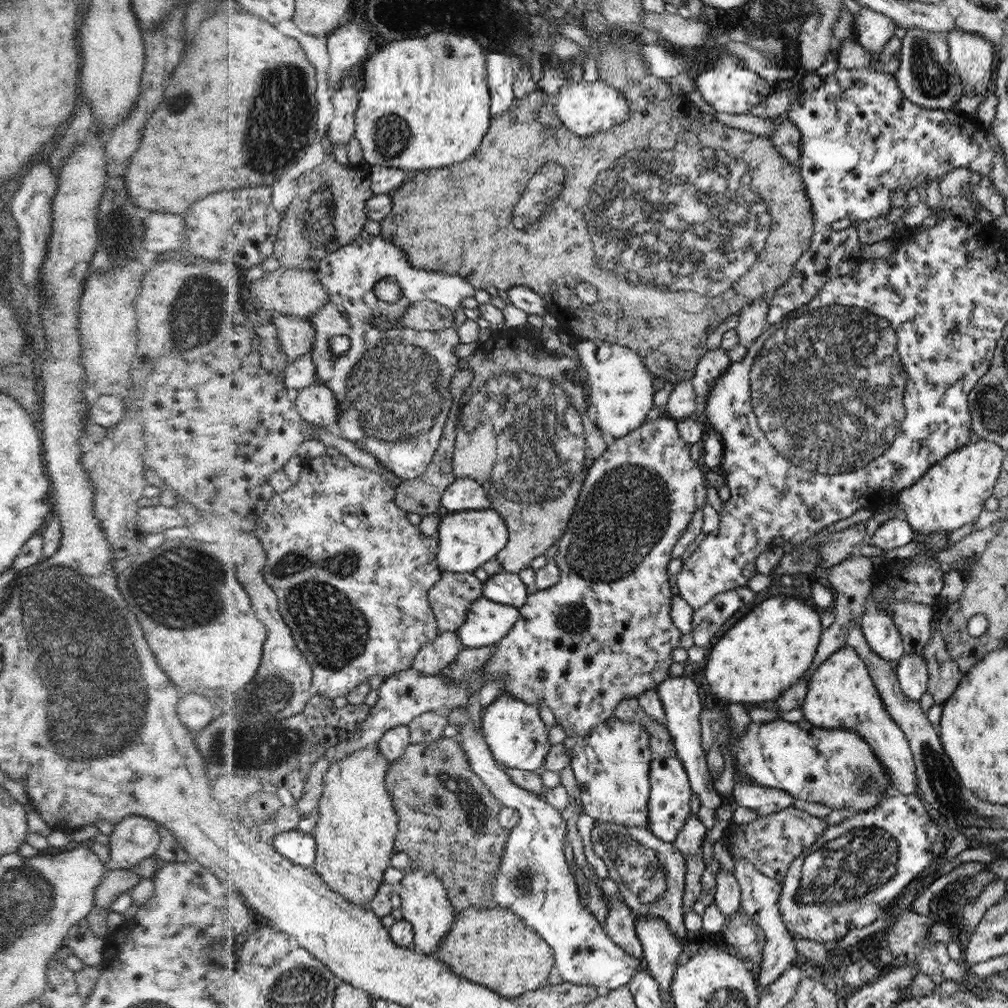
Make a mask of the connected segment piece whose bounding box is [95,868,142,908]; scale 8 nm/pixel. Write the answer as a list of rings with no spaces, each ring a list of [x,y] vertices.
[[[106,869],[102,880],[95,890],[95,906],[110,908],[114,900],[123,892],[130,892],[131,888],[142,878],[126,869]]]

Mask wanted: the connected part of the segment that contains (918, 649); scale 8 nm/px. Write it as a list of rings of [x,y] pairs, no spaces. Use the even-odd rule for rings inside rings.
[[[909,600],[890,601],[887,608],[903,637],[904,654],[922,654],[932,632],[933,609]]]

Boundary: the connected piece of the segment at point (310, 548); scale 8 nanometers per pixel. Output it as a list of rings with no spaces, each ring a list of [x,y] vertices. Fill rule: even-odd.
[[[344,452],[340,454],[340,457],[333,457],[327,453],[315,458],[310,457],[304,461],[300,480],[284,494],[276,493],[274,502],[267,508],[256,530],[255,536],[269,554],[269,561],[265,568],[267,581],[279,593],[280,610],[295,632],[299,647],[303,649],[308,660],[311,660],[315,673],[315,690],[330,699],[348,697],[350,692],[367,684],[374,676],[382,677],[387,681],[398,672],[414,668],[416,657],[427,644],[434,642],[443,634],[430,597],[432,588],[445,577],[445,571],[439,563],[439,537],[427,535],[421,527],[409,519],[409,512],[397,503],[397,494],[398,489],[394,482],[374,470],[355,463]]]

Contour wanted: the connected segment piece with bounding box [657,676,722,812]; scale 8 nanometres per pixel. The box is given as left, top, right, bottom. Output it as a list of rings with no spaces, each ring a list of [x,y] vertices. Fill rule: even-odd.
[[[678,676],[668,678],[657,688],[657,694],[662,702],[666,727],[670,730],[672,738],[675,738],[676,750],[679,750],[677,758],[683,760],[688,776],[691,777],[692,788],[699,796],[702,807],[718,812],[722,806],[722,796],[713,787],[713,781],[707,771],[707,756],[702,749],[700,715],[704,710],[698,686],[693,678]]]

